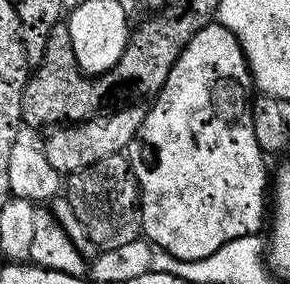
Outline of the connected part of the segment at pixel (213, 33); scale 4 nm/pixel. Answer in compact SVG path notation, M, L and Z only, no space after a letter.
M212 22L205 25L201 30L197 30L197 34L193 34L189 46L185 46L185 50L181 50L177 62L173 62L173 70L169 70L169 78L165 78L165 86L150 101L152 104L149 104L145 118L137 130L133 143L130 145L129 159L131 169L135 172L135 181L139 183L141 197L139 223L141 232L158 251L173 254L173 258L178 260L209 258L209 254L221 250L221 246L225 246L225 242L233 242L233 238L248 235L247 220L261 215L262 212L264 215L268 211L269 168L267 172L267 164L263 161L266 160L265 153L257 142L257 134L253 134L253 118L249 111L249 96L247 100L247 91L252 91L252 88L251 70L247 66L247 59L241 50L239 39L223 24Z

